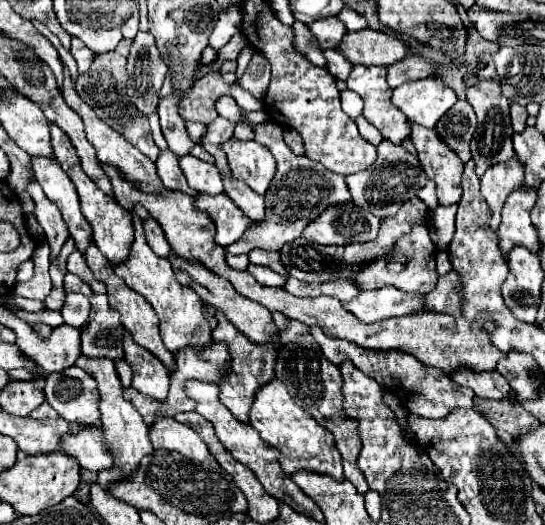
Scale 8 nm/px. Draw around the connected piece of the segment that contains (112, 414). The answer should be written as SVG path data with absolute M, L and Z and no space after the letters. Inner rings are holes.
M82 357L78 361L80 367L84 367L96 381L98 385L98 393L100 393L100 429L106 441L106 449L110 449L110 455L114 457L114 465L112 469L104 469L98 473L98 485L102 485L102 489L108 489L110 483L124 479L128 475L134 473L134 469L138 469L138 463L144 455L150 455L154 449L150 445L148 439L148 427L142 421L142 415L134 409L132 403L124 401L122 397L122 385L120 379L116 375L114 363L110 359L86 359Z

